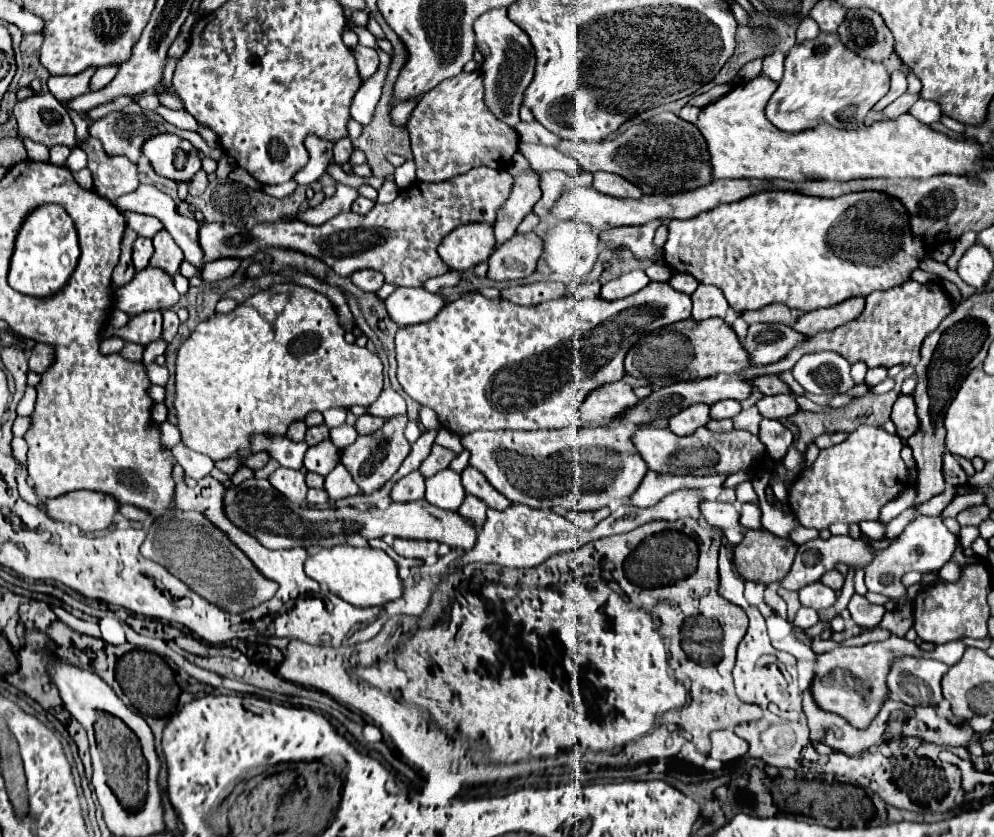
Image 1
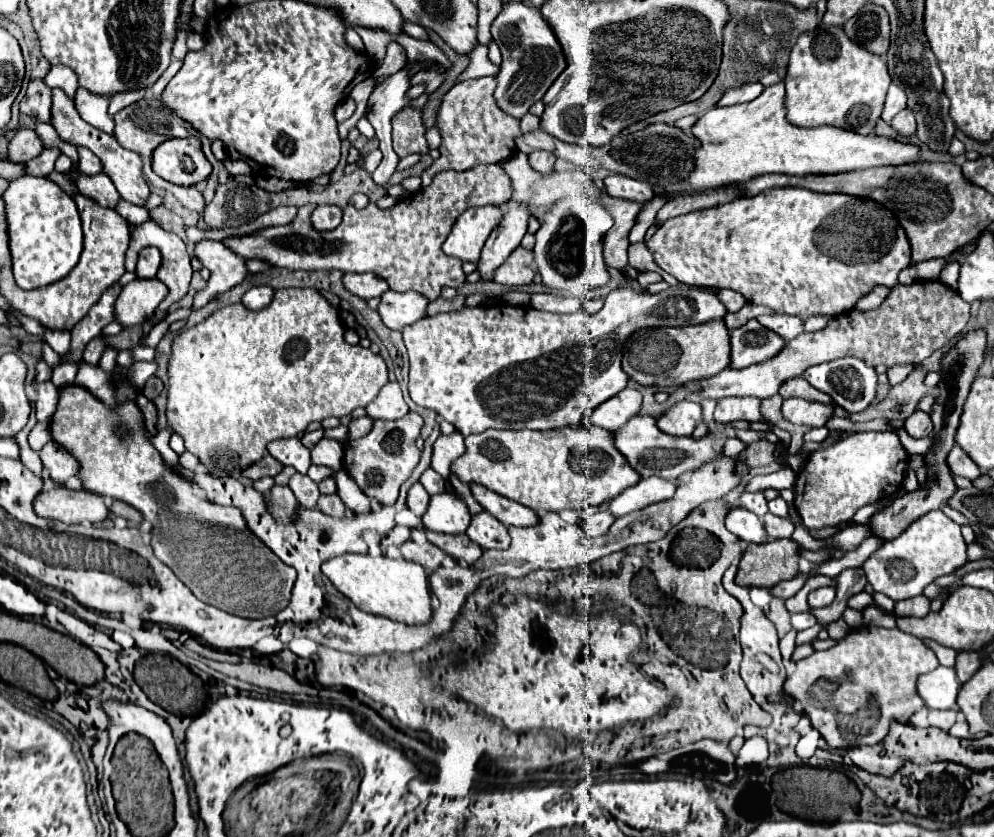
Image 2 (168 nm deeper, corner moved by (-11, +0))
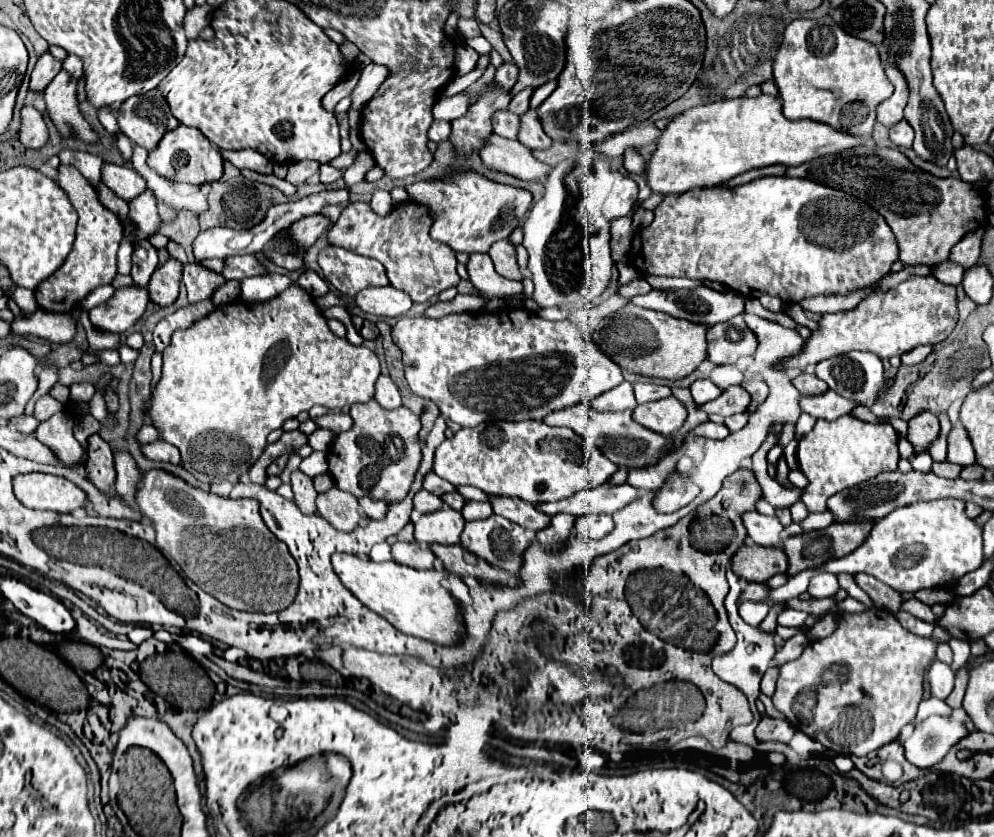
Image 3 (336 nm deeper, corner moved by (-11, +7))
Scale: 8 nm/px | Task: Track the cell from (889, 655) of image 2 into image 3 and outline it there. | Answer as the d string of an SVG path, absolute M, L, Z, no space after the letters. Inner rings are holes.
M872 607L856 615L840 615L838 629L830 637L812 641L798 659L780 667L772 701L794 727L820 741L826 749L838 755L864 757L894 741L902 727L916 717L924 695L924 671L934 659L938 645L940 641L934 637L918 637L906 631L892 613L886 613L886 609Z

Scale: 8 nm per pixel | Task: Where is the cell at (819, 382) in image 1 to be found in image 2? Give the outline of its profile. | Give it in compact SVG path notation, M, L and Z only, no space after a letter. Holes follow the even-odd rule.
M840 358L840 360L810 366L804 372L804 378L814 388L830 394L832 400L850 414L862 412L864 408L868 408L872 404L872 400L876 398L876 390L878 390L878 374L876 374L876 370L872 366L868 366L866 362L858 360L858 358Z

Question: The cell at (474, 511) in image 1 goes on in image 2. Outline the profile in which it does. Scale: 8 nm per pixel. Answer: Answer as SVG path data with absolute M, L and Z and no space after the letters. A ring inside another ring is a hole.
M480 512L472 518L466 536L476 542L482 550L506 550L510 546L510 536L508 530L502 522L498 522L494 516L490 516L488 512Z

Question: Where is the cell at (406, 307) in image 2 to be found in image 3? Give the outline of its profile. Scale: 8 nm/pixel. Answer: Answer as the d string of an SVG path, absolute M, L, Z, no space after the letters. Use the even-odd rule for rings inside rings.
M391 285L385 287L368 287L354 297L356 305L366 313L380 317L398 317L408 313L412 307L410 296Z

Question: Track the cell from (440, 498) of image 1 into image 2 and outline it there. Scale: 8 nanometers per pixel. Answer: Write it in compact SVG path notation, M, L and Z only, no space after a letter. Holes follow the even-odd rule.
M450 492L432 496L430 506L422 516L422 528L440 534L464 534L468 524L470 512L466 504Z

